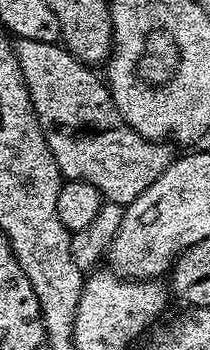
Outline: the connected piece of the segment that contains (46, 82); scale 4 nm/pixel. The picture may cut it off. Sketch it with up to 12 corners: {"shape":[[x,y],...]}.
{"shape":[[17,39],[66,180],[128,205],[175,158],[123,121],[92,66]]}

